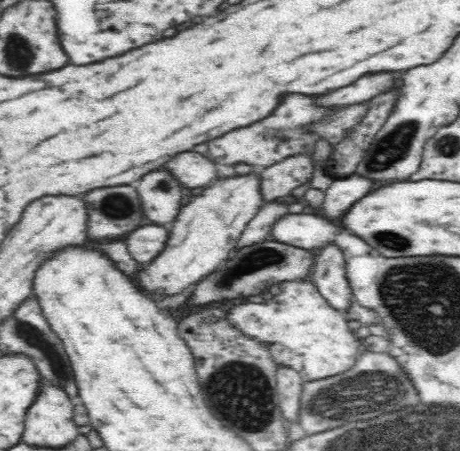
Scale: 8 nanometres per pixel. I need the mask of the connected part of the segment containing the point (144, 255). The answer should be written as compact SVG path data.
M141 225L133 233L126 234L123 239L127 239L125 242L129 253L144 266L165 249L169 234L168 226Z

